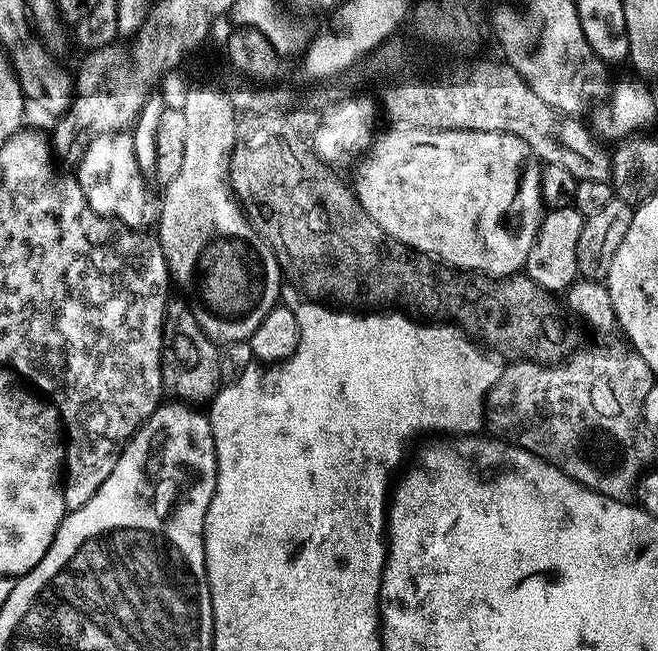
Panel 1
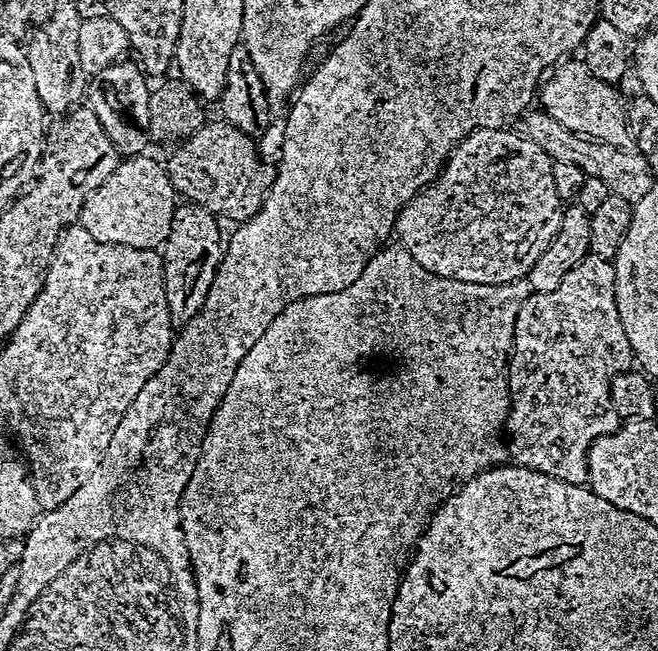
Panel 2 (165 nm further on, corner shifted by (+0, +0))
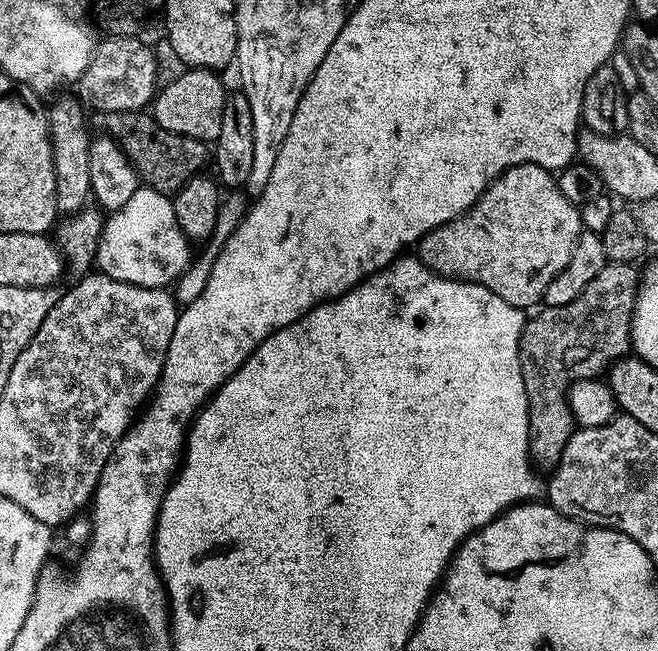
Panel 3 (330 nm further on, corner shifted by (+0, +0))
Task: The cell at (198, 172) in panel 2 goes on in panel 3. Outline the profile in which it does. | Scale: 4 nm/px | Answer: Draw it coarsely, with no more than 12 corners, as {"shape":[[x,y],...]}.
{"shape":[[147,111],[110,112],[103,131],[147,187],[175,194],[203,169],[205,141]]}

